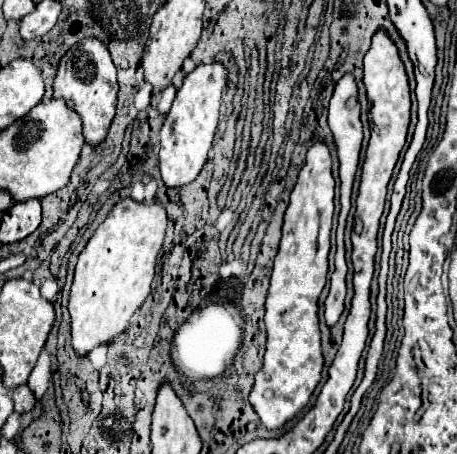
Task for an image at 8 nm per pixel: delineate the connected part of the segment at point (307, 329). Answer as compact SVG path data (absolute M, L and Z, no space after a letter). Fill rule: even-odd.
M315 142L305 156L305 164L299 170L297 184L291 192L291 200L283 218L283 236L279 244L279 252L273 260L273 272L271 272L271 284L267 294L267 314L265 314L265 326L267 326L267 348L265 348L265 360L263 368L255 374L255 384L249 392L249 402L253 404L255 412L259 414L261 422L269 428L281 428L287 420L291 420L301 408L307 406L315 386L321 380L323 370L323 354L321 354L321 332L319 332L319 318L317 318L317 298L327 282L327 254L331 248L329 236L331 236L331 220L333 220L333 190L335 180L331 176L331 154L325 142Z

